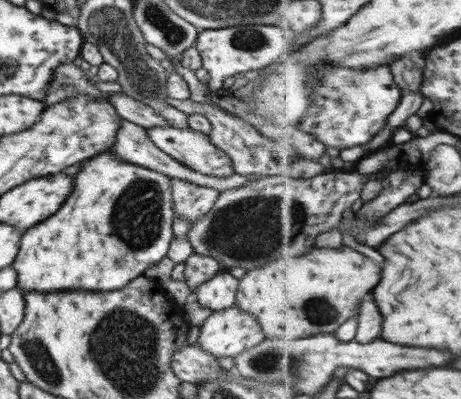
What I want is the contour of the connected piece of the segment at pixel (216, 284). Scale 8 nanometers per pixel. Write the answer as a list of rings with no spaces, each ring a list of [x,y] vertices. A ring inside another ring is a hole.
[[[223,270],[212,279],[201,283],[193,299],[212,312],[225,310],[235,305],[238,286],[239,279],[232,276],[228,270]]]

